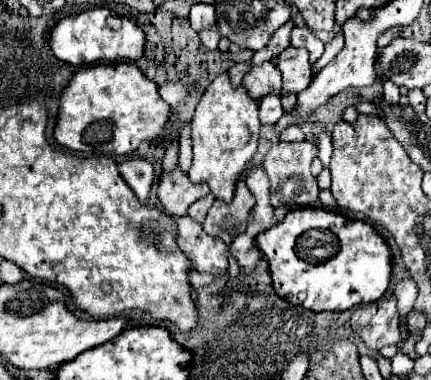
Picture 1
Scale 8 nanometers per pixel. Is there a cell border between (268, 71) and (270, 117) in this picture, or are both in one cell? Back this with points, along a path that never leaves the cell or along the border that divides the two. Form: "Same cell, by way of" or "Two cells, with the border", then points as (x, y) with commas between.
Two cells, with the border (258, 102), (258, 100), (264, 99), (267, 95), (280, 95)

